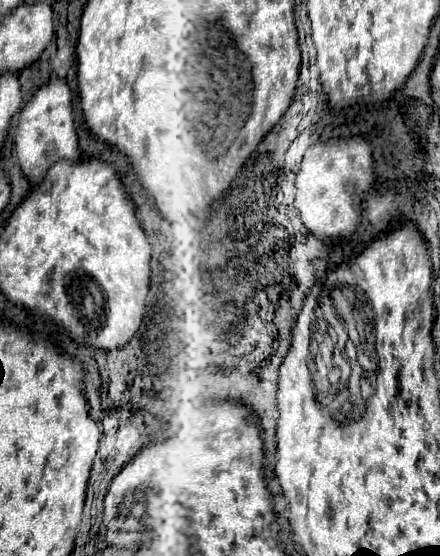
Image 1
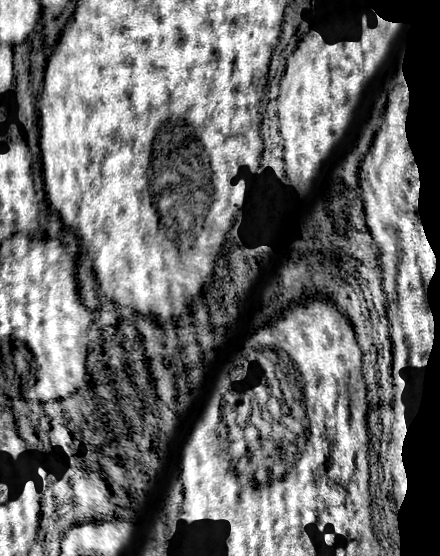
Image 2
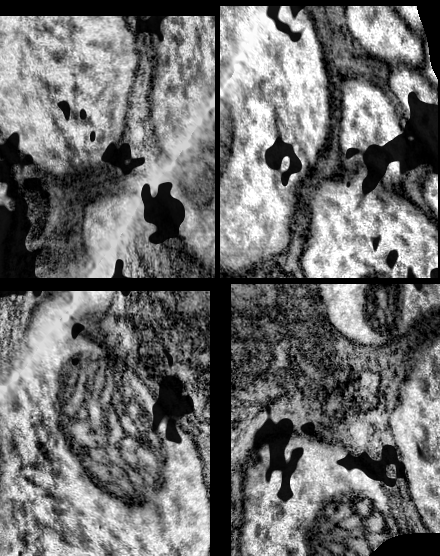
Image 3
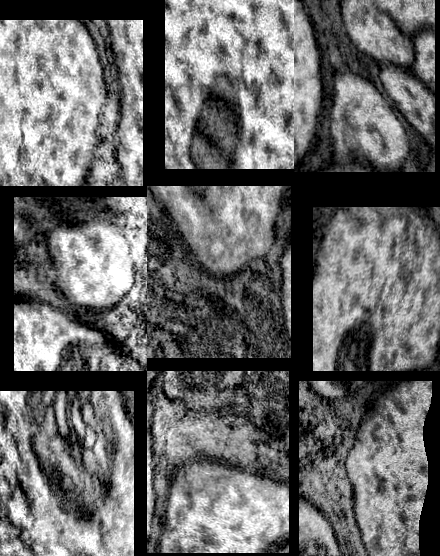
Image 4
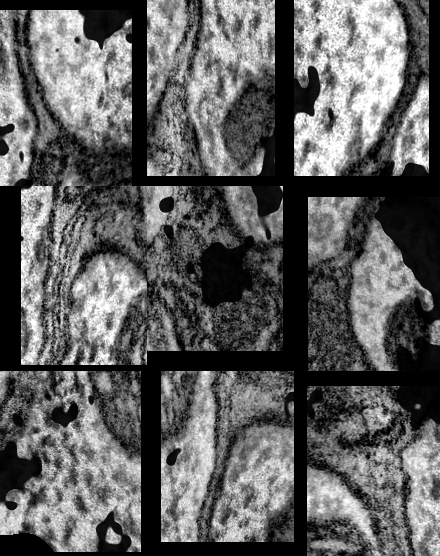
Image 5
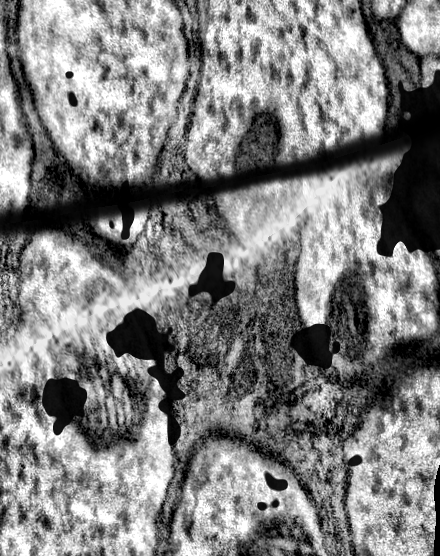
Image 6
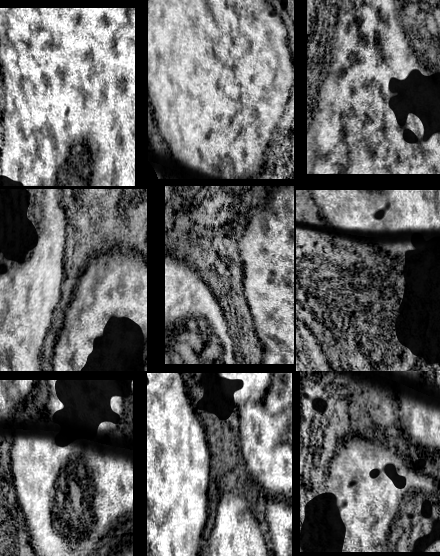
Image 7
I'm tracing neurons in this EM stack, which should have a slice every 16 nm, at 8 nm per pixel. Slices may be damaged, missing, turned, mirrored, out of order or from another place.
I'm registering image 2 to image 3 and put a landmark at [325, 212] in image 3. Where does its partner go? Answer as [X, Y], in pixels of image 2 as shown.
[57, 272]

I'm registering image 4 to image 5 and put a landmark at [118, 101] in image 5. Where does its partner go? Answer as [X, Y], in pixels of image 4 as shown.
[34, 159]

